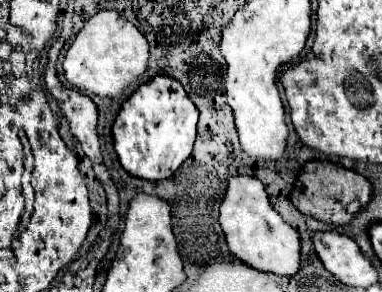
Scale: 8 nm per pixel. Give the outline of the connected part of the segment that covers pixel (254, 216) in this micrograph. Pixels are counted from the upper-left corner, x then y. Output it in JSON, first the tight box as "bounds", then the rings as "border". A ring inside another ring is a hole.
{"bounds":[220,176,300,276],"border":[[[254,176],[228,178],[228,188],[220,202],[220,226],[226,236],[230,252],[248,266],[262,272],[274,272],[280,276],[292,276],[300,270],[298,234],[270,206],[268,194],[258,178]]]}

